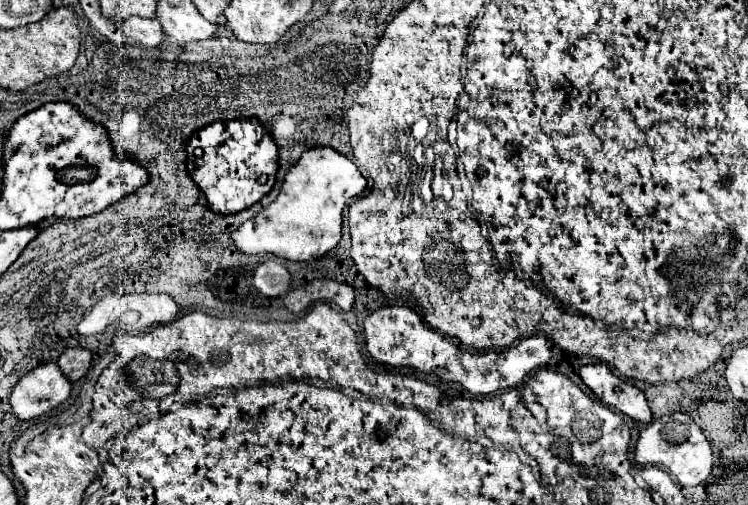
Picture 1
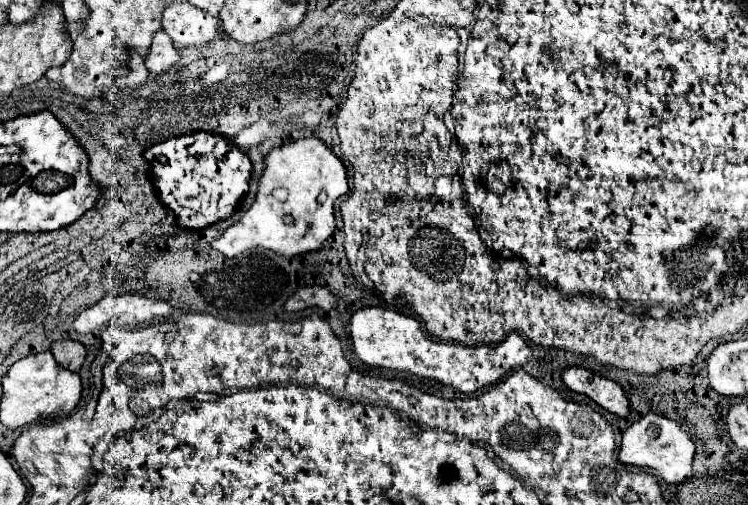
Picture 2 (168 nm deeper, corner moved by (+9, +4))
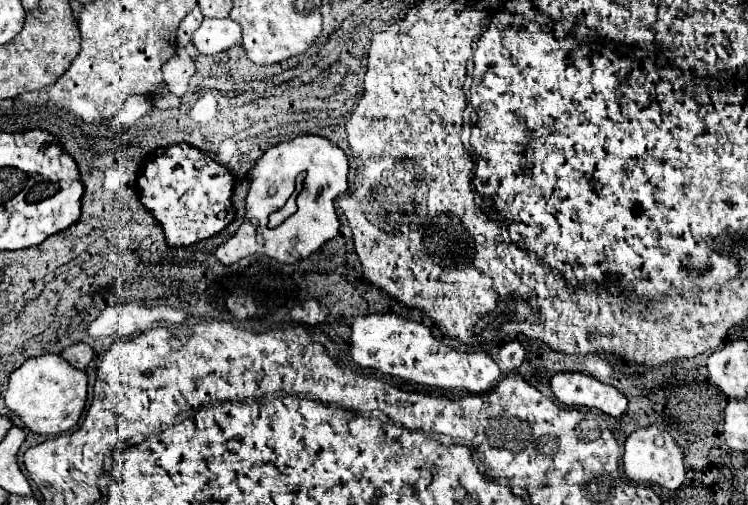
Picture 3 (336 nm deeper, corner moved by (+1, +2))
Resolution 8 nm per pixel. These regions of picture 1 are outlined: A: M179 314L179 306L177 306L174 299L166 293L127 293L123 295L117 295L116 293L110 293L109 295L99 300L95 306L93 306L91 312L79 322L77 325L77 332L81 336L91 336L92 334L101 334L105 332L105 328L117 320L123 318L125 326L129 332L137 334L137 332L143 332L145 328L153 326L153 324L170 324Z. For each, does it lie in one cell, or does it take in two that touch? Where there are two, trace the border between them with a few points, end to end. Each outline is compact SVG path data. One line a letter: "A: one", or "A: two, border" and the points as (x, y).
A: one

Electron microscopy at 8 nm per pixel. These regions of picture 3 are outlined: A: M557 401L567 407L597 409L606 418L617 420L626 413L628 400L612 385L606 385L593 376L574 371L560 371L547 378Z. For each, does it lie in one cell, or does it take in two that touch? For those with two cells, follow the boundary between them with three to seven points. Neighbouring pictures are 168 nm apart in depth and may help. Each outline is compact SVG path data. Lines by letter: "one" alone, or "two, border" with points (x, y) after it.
A: one

